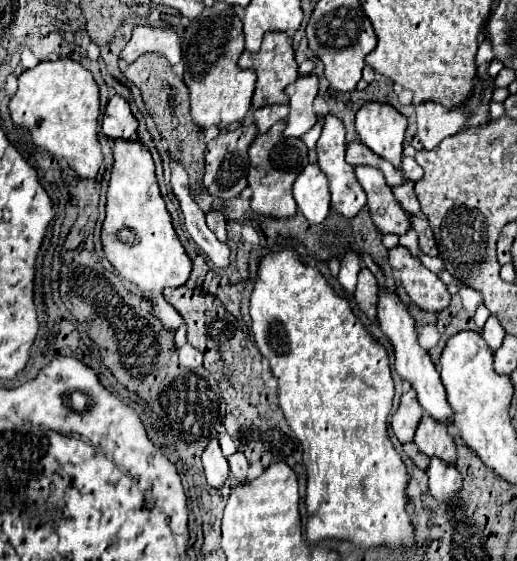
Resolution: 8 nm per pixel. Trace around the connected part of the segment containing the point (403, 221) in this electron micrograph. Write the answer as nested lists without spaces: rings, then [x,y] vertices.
[[[353,166],[353,172],[367,194],[367,208],[377,230],[383,234],[405,234],[411,226],[409,214],[397,204],[381,172],[371,166]]]

